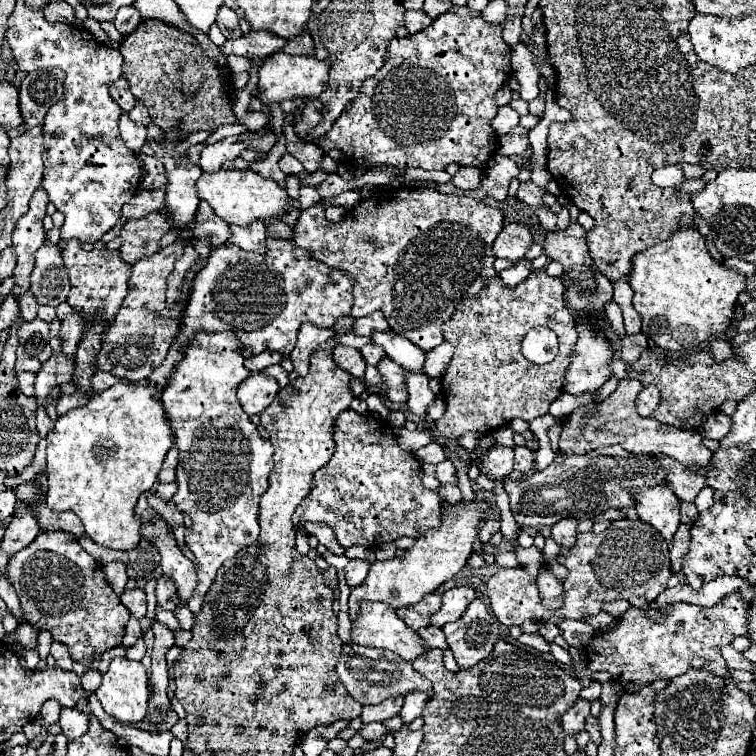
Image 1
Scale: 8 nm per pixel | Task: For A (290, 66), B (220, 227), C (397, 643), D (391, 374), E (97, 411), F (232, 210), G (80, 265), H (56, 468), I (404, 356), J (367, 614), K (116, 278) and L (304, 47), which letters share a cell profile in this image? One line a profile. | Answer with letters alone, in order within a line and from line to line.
A
B
C J
D
E H
F
G K
I
L

